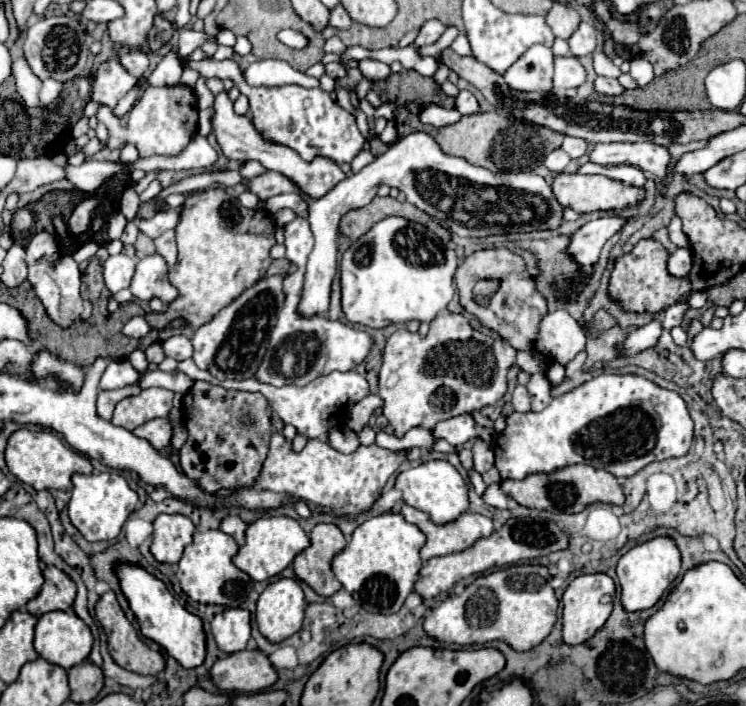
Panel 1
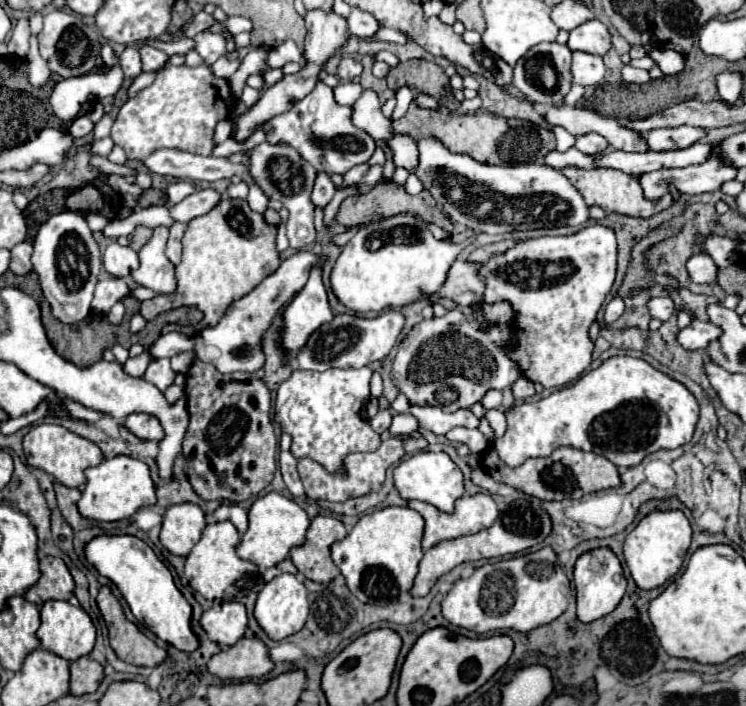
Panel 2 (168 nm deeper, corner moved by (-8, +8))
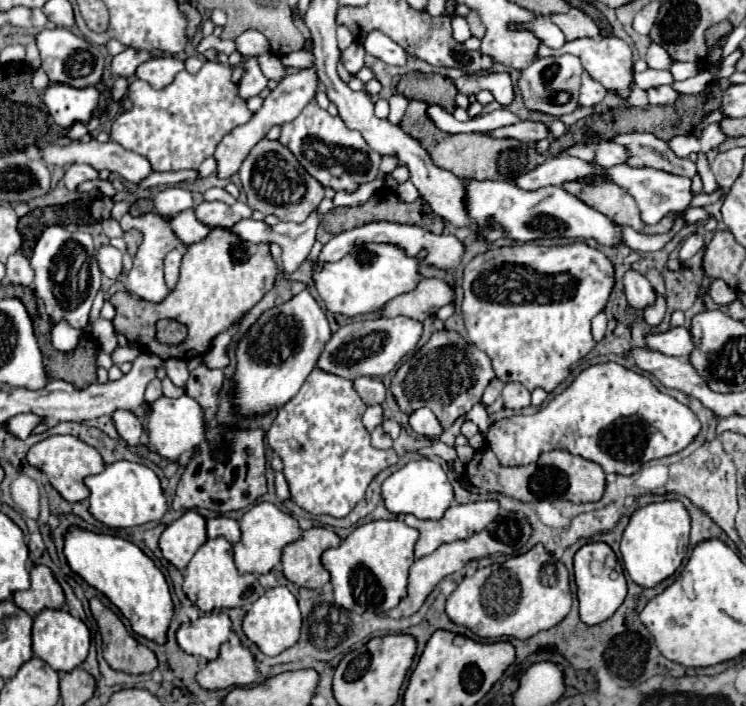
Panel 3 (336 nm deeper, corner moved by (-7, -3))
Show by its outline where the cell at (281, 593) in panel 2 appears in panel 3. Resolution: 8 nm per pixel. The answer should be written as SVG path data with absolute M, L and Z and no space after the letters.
M277 586L267 590L245 614L243 632L267 656L277 656L283 650L291 648L299 640L299 632L301 632L301 612L297 606L297 598L289 592L287 586Z

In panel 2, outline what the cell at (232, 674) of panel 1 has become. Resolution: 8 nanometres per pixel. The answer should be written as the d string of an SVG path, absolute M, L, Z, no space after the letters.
M242 637L208 661L208 671L220 679L262 677L270 673L272 667L274 663L268 657L266 645L256 637Z

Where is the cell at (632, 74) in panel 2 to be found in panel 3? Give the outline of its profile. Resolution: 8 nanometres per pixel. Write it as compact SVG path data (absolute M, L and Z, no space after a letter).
M655 86L655 88L649 88L645 92L647 92L651 104L673 104L679 96L671 86Z

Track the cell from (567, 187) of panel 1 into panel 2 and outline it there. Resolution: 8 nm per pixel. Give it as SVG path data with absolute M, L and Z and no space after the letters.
M564 167L562 173L572 181L572 185L582 193L582 197L586 199L588 205L598 205L608 213L620 213L620 215L628 215L628 217L644 217L648 219L650 215L656 215L664 209L668 209L672 205L672 195L662 197L662 201L658 201L658 205L650 205L650 201L646 201L642 197L642 187L638 185L636 177L630 177L622 171L616 169L574 169L574 167Z

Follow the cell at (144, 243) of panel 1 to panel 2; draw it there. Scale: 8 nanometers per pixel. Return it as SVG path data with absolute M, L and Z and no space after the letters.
M138 225L132 233L132 249L138 251L142 245L146 245L146 241L150 239L150 233L152 229L150 227L144 227L144 225Z

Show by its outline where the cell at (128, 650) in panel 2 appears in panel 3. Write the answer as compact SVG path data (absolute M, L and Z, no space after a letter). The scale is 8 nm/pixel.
M99 598L91 600L91 614L97 620L103 638L103 658L113 670L125 674L147 674L157 668L155 654L125 632L125 624L119 616L103 606Z

